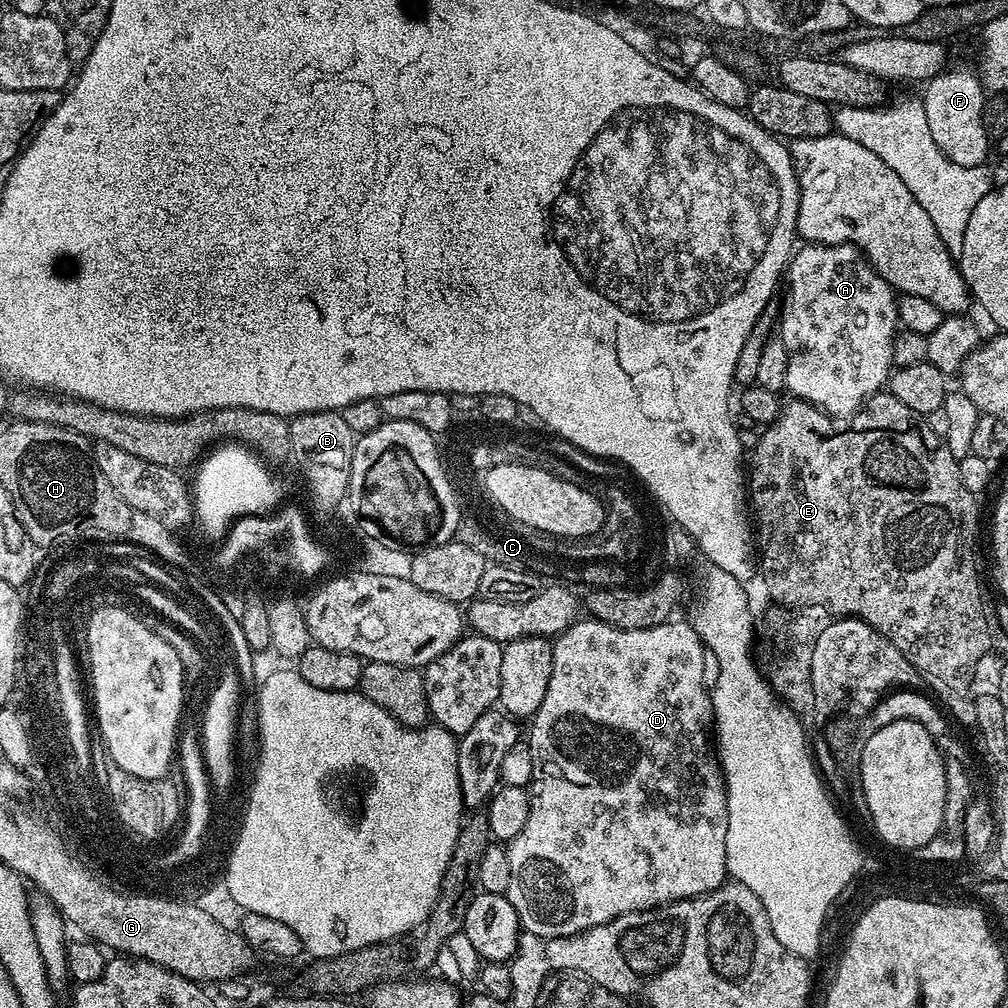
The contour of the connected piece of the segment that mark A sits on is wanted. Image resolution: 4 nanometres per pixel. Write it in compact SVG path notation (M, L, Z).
M809 244L797 247L792 253L788 267L782 276L782 296L784 301L780 304L780 316L778 312L778 338L786 346L788 351L788 365L786 366L785 389L797 400L804 400L812 404L822 412L827 412L833 418L845 416L851 418L864 407L865 400L881 391L887 385L888 377L893 371L892 341L896 338L898 321L896 319L897 293L886 281L873 270L871 264L865 260L863 254L852 244Z

